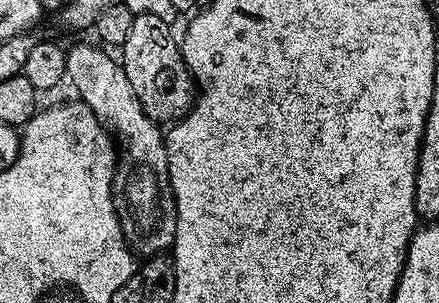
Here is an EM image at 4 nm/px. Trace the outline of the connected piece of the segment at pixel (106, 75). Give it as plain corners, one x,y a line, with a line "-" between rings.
75,44
66,49
67,74
73,87
79,91
78,99
93,110
93,114
103,123
108,132
121,141
122,155
118,157
115,169
115,182
111,186
111,197
115,202
115,212
119,216
119,225
128,245
136,257
146,258
166,253
174,245
177,234
177,210
173,186
169,182
169,162
167,161
167,146
165,132
156,121
141,106
137,94
133,94
133,86
129,86
129,78
125,78
125,70
118,59
110,56
110,51
91,44

